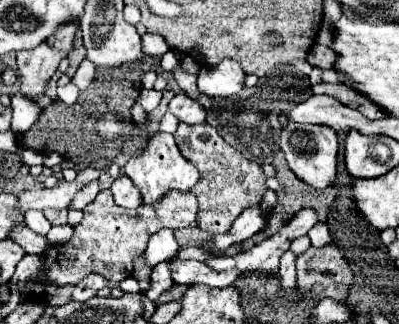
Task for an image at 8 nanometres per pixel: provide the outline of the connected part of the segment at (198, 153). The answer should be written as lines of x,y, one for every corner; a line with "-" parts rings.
179,123
175,131
175,143
179,151
199,169
199,181
191,189
191,193
199,201
199,227
211,235
221,235
229,231
229,225
237,215
251,207
259,205
263,199
265,189
265,175
261,165
245,159
237,149
233,149
219,133
215,127
201,123
201,125
187,125

